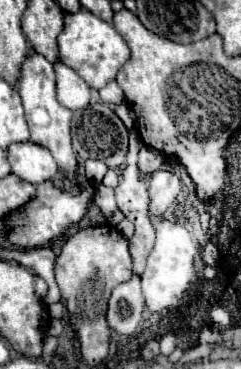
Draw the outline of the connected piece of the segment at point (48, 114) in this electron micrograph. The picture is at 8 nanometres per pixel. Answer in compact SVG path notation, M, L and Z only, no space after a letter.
M28 50L28 56L26 56L26 60L22 62L22 68L20 68L18 90L20 90L20 96L22 96L24 110L26 110L26 120L28 120L28 126L30 126L32 140L38 140L38 144L46 144L46 148L50 148L50 152L58 160L58 168L64 176L76 178L78 176L78 160L76 160L76 152L72 150L72 144L70 144L72 110L64 108L56 98L54 66L42 54Z

